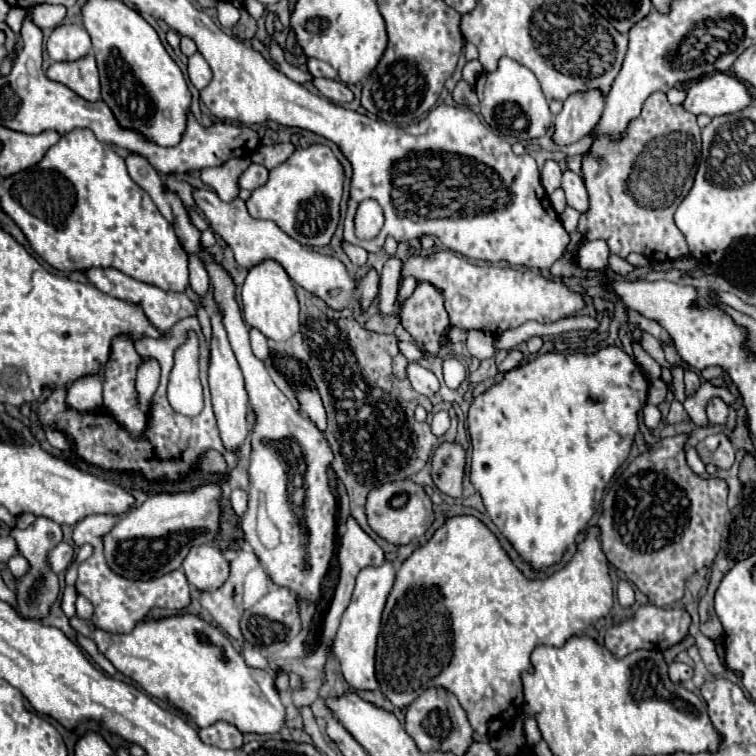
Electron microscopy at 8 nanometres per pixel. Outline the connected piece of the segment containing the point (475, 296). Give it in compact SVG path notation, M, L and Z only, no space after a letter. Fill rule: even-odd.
M451 250L435 252L429 256L417 254L411 256L403 266L403 278L415 276L417 280L429 280L437 288L441 288L445 296L445 308L451 318L451 326L465 330L491 330L495 334L517 328L527 320L537 320L541 324L555 322L559 318L567 318L577 314L583 308L581 294L567 290L563 282L555 282L531 270L515 270L515 268L493 268L493 266L477 266Z

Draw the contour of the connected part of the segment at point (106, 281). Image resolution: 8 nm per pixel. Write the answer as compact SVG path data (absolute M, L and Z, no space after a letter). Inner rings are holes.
M91 268L85 272L91 280L93 286L97 286L101 292L105 294L111 294L115 298L121 298L121 300L127 300L127 302L133 302L133 304L141 304L143 312L147 314L147 318L153 322L153 326L157 328L171 328L175 326L175 322L187 318L187 316L195 316L197 314L197 304L191 296L187 296L185 292L165 292L157 286L151 286L151 284L145 284L145 282L139 282L115 268Z

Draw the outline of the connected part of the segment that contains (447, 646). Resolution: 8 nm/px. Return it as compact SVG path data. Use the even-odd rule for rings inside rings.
M453 516L453 518L445 520L445 524L439 530L435 530L431 540L425 546L419 546L397 570L393 590L389 592L389 598L387 598L387 604L385 604L385 610L383 610L383 626L381 626L381 634L379 634L379 646L377 646L377 664L375 664L375 668L379 672L381 692L387 694L387 698L393 702L393 706L405 708L425 688L443 686L443 688L447 688L449 692L453 692L457 696L461 708L467 712L471 728L479 736L493 736L495 732L499 732L501 728L505 728L513 720L515 712L519 712L519 706L523 704L523 692L521 692L519 676L521 676L521 672L531 670L529 656L531 656L533 648L539 646L539 644L563 646L569 636L583 634L583 630L587 626L591 626L599 618L607 616L611 606L613 606L613 582L611 582L611 576L609 576L609 562L603 556L603 548L599 544L599 526L587 526L585 528L585 540L581 544L577 544L577 552L575 552L575 556L571 558L571 562L567 566L553 572L545 580L531 580L531 578L523 576L523 572L511 562L509 554L503 550L497 536L479 518L475 518L475 516Z

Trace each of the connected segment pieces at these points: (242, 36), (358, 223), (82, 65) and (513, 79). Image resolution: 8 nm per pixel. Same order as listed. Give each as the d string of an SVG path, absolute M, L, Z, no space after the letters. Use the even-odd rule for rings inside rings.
M241 10L241 20L237 22L237 26L233 28L233 34L239 38L239 40L251 40L257 32L257 24L255 20L245 12Z
M375 200L361 202L355 216L355 234L359 238L373 238L383 226L383 210Z
M87 54L73 62L53 62L47 70L47 76L55 82L69 86L75 94L89 102L97 102L101 98L99 72L93 54Z
M501 58L495 72L481 74L481 78L475 84L475 92L481 106L481 116L499 134L515 136L519 140L531 140L547 134L551 126L549 104L541 92L537 76L527 66L511 58Z

